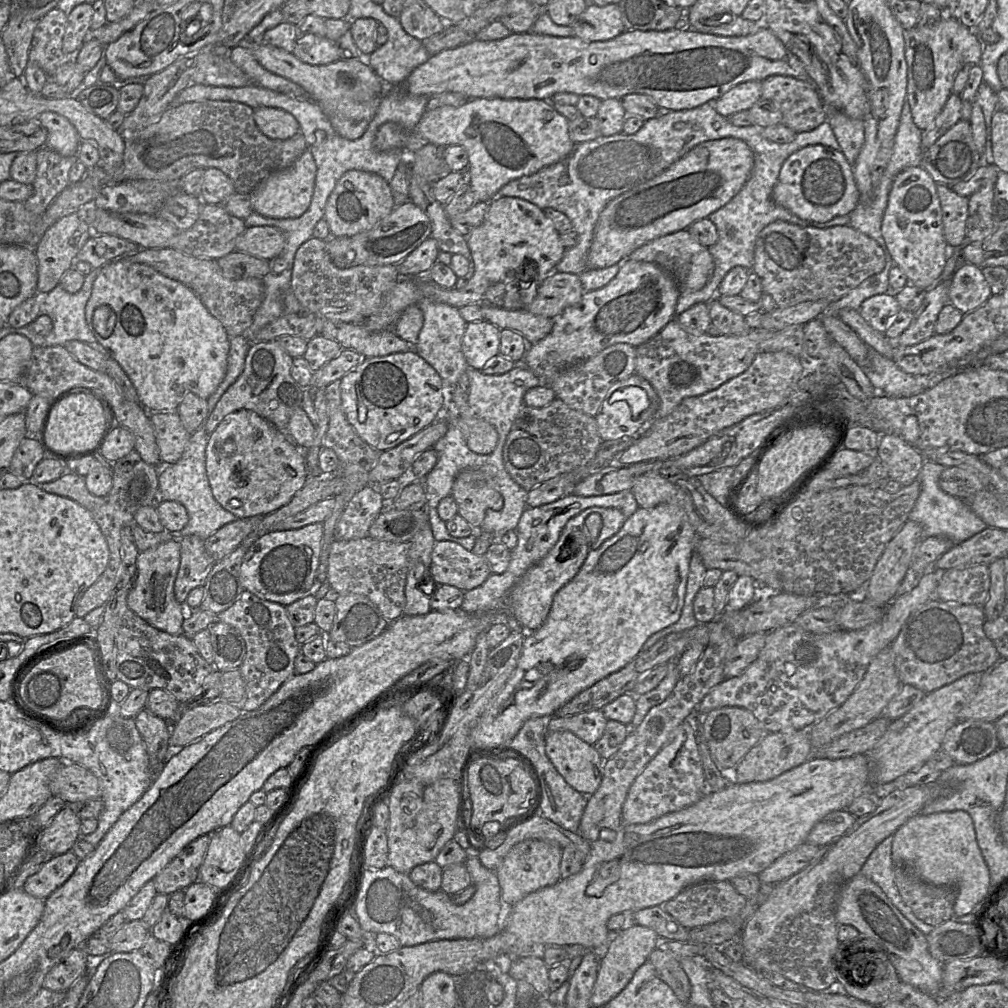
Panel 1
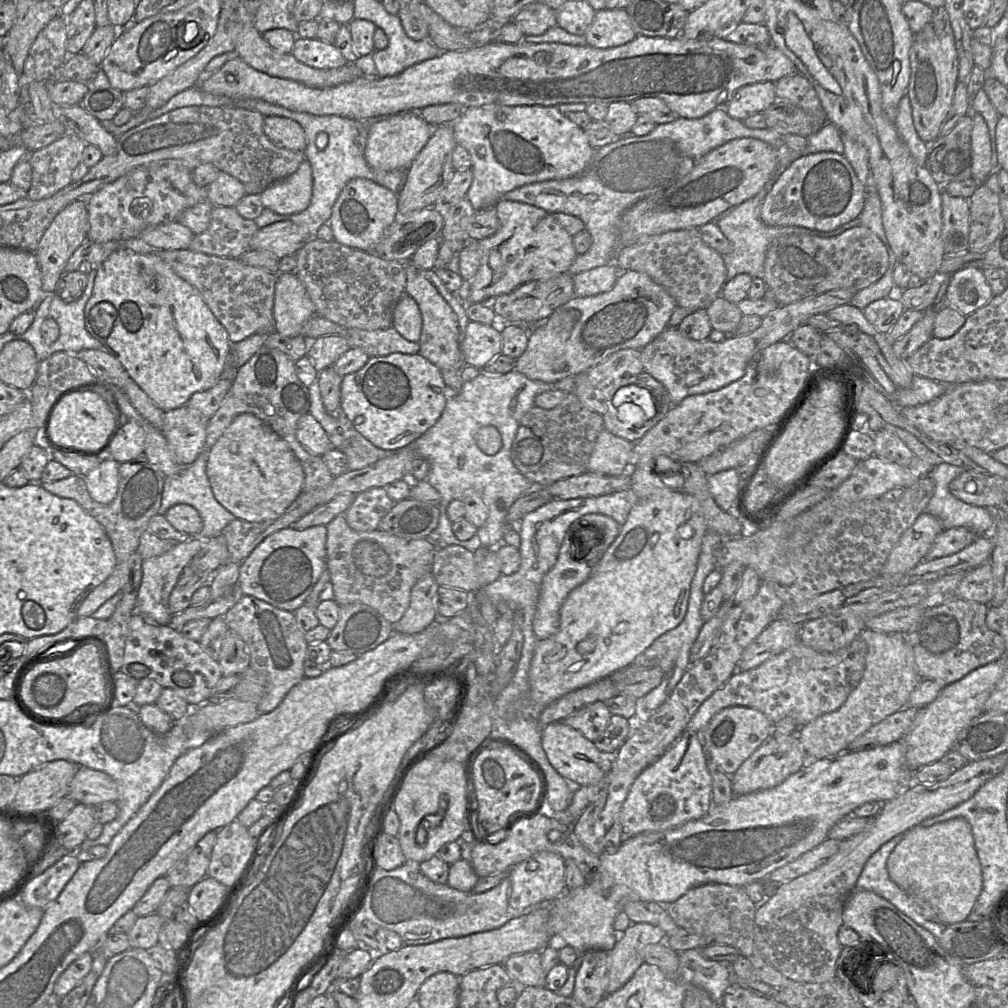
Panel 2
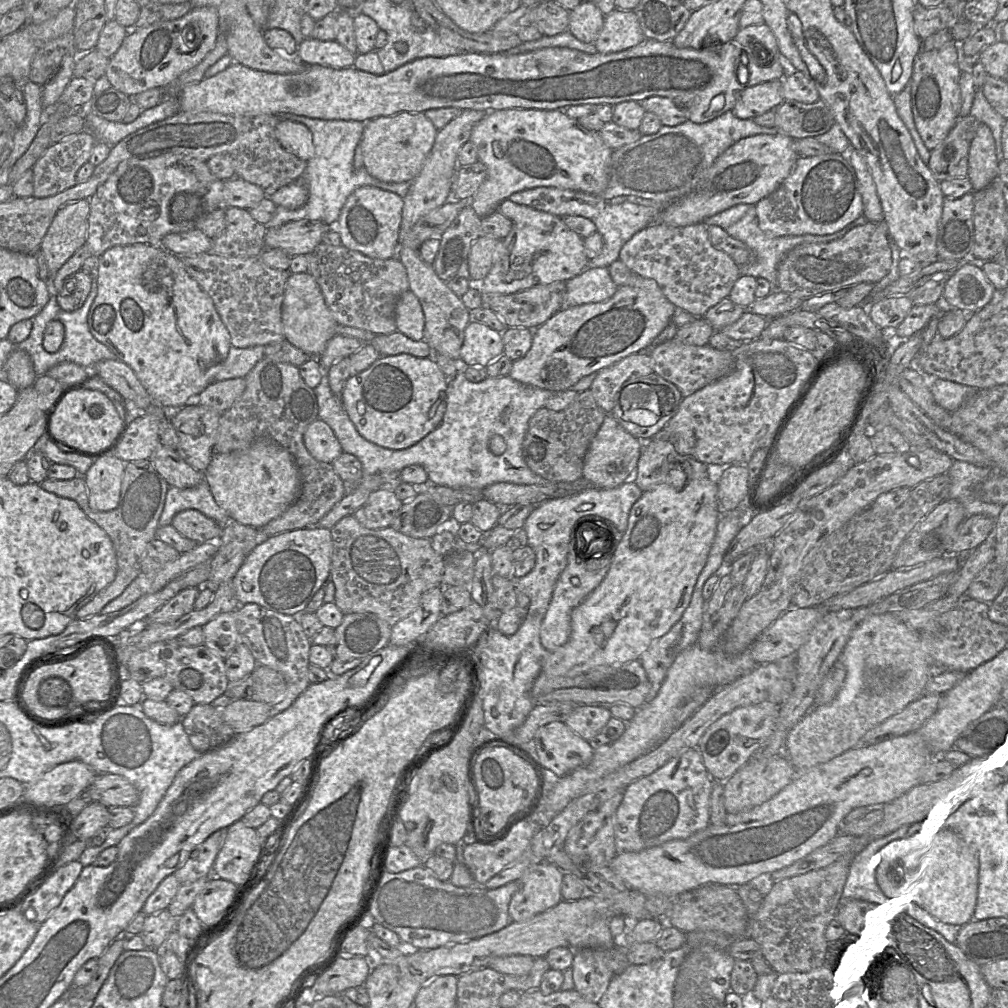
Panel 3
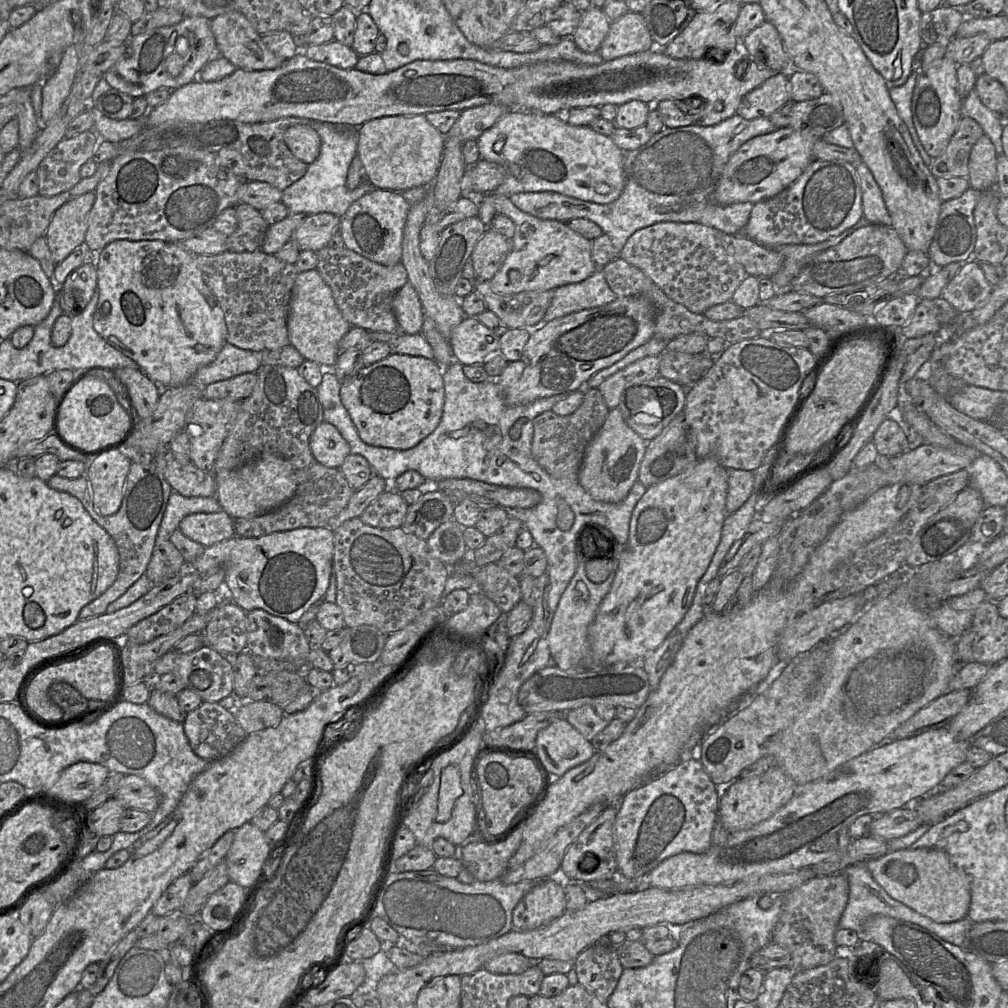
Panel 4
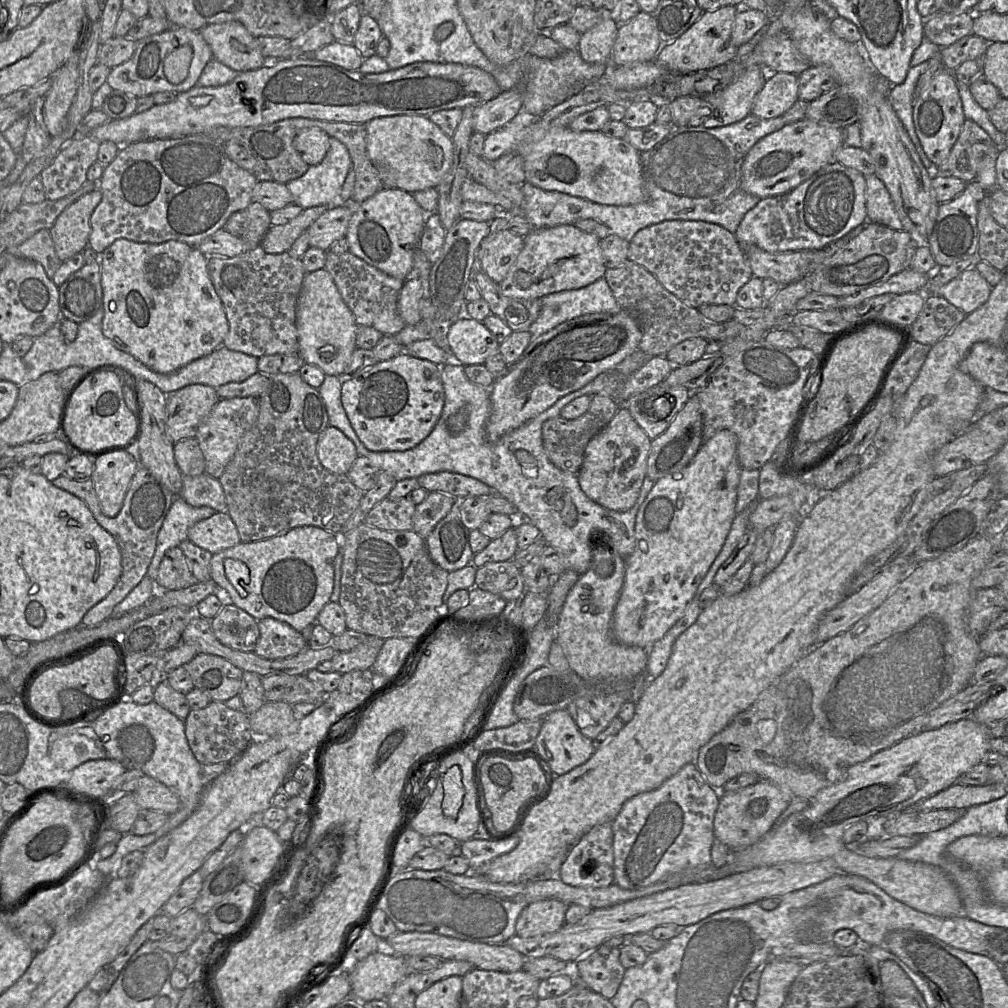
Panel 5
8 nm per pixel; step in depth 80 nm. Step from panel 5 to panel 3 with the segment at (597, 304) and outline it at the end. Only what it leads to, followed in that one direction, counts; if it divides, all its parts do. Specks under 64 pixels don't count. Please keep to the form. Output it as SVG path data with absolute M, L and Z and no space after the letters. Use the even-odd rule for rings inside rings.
M608 267L586 268L581 274L566 281L560 309L605 301L615 294L617 288Z

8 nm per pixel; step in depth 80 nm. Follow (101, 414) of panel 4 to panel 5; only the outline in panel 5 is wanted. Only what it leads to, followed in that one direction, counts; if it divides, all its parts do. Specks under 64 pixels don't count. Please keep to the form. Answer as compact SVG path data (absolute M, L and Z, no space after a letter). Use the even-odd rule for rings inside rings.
M100 372L86 379L71 395L63 419L66 437L88 451L127 442L135 426L135 418L123 400L121 381L114 372Z

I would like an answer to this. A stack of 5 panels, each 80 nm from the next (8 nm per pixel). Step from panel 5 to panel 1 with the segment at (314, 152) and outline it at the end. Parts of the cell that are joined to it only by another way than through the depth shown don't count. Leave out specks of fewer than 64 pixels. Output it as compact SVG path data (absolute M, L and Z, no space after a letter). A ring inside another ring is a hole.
M278 108L254 109L254 121L259 130L270 139L286 140L300 132L300 126L295 117Z

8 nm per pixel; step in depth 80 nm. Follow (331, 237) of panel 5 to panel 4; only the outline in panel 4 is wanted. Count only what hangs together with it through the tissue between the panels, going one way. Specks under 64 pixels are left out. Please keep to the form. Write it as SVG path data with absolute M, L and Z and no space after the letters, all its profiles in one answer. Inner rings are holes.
M327 212L309 215L292 235L300 251L318 251L328 245L331 237L339 232L340 217Z

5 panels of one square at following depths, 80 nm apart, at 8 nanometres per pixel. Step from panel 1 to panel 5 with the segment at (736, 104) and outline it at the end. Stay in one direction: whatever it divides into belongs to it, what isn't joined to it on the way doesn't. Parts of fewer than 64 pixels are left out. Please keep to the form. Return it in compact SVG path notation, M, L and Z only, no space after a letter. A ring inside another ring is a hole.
M768 72L755 97L751 114L766 119L782 116L799 99L798 87L798 75Z

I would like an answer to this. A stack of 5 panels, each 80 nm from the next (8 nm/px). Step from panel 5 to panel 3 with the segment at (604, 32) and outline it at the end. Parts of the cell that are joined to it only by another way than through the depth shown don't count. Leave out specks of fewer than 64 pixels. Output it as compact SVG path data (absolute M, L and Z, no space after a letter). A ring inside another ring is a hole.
M581 2L569 11L568 31L579 41L594 44L603 28L605 16L593 2Z

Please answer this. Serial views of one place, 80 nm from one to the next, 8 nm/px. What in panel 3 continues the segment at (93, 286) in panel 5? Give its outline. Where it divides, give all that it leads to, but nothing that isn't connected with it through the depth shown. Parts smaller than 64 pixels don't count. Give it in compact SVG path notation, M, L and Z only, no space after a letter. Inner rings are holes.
M80 270L65 277L63 288L57 290L56 299L60 309L72 312L86 301L92 286L92 276Z

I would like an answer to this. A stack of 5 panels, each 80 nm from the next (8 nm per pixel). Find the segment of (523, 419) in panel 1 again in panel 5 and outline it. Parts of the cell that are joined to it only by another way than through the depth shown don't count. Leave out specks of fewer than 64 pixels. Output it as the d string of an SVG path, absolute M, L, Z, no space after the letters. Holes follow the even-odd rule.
M595 394L588 410L580 417L569 420L561 416L550 418L542 425L544 450L549 460L559 469L577 474L582 466L586 446L613 419L621 405L611 397Z

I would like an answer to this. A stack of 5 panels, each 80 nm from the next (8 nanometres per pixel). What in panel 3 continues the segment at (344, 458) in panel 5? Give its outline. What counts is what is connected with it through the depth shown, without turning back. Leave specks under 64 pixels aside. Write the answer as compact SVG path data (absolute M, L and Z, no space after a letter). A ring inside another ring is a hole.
M316 419L306 428L304 443L309 453L320 462L332 463L343 453L333 430L320 419Z

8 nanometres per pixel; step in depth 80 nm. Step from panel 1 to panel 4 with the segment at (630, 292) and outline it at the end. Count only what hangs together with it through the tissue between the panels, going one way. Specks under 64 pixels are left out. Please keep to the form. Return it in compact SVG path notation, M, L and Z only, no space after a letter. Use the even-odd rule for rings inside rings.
M634 295L617 297L604 306L574 312L546 323L531 335L521 359L509 362L497 378L506 403L526 405L539 398L582 389L595 373L648 342L654 336L655 317L653 303L643 295Z

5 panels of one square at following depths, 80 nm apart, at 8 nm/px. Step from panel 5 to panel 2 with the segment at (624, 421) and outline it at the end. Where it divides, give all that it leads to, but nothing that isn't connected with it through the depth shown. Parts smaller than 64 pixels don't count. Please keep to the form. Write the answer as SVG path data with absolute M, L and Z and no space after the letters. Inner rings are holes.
M603 429L590 455L587 471L619 476L629 471L629 458L634 443Z

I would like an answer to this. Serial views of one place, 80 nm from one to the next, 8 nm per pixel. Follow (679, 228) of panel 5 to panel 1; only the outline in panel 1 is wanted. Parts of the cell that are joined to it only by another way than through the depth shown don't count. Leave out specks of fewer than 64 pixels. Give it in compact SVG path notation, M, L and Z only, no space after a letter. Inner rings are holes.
M680 230L656 238L637 248L627 260L650 262L658 265L673 276L681 291L697 291L705 286L711 278L715 263L708 247L694 239L688 230Z

